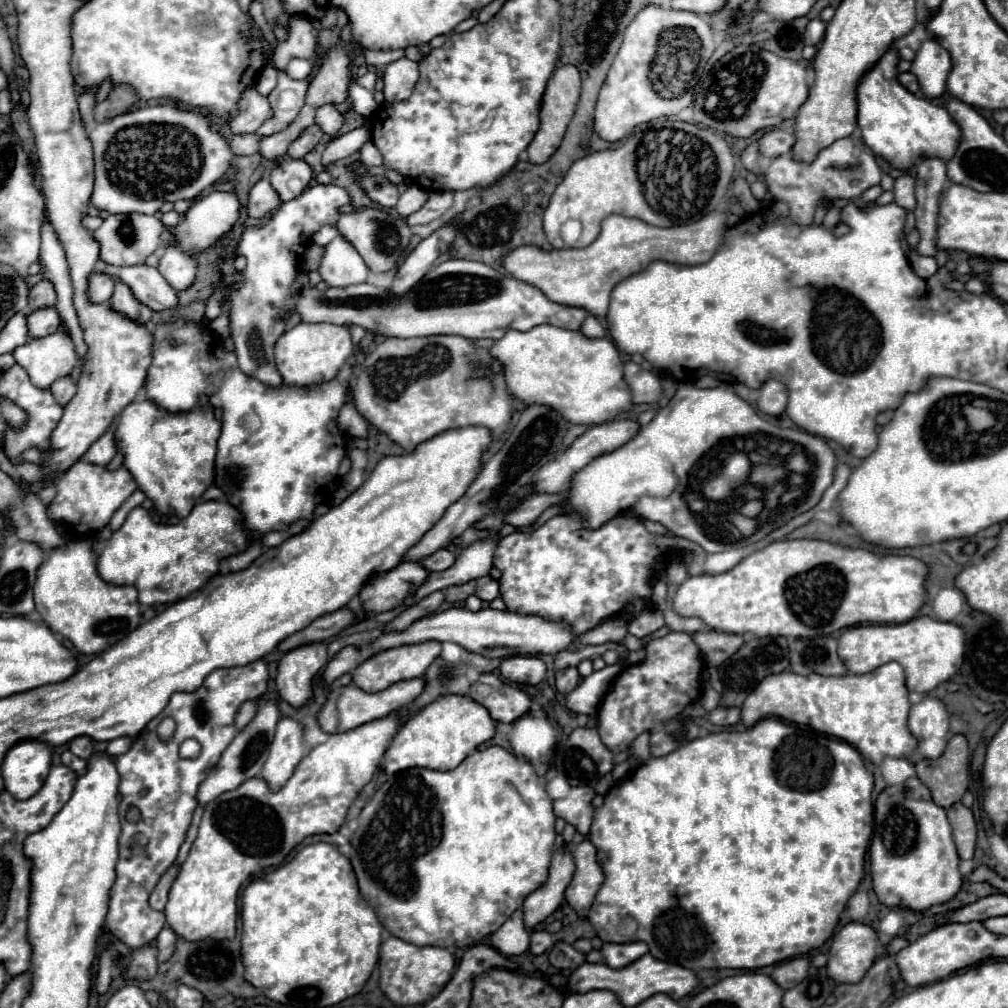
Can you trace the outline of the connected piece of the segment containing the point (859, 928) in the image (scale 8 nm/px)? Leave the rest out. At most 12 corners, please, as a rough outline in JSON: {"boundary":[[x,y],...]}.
{"boundary":[[847,923],[829,949],[827,973],[859,983],[877,955],[877,933]]}

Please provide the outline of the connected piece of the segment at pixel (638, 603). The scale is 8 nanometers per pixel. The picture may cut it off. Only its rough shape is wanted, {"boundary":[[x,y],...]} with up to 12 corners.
{"boundary":[[551,517],[497,545],[509,611],[587,633],[633,603],[681,537]]}

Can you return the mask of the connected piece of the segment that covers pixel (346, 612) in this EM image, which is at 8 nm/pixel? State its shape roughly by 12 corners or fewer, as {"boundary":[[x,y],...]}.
{"boundary":[[341,607],[317,617],[287,637],[277,649],[325,641],[355,623],[355,613]]}

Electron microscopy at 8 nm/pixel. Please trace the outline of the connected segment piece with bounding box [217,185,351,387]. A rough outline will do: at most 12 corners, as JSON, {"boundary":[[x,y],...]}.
{"boundary":[[307,187],[241,233],[221,277],[241,371],[283,379],[273,347],[311,237],[349,193]]}

